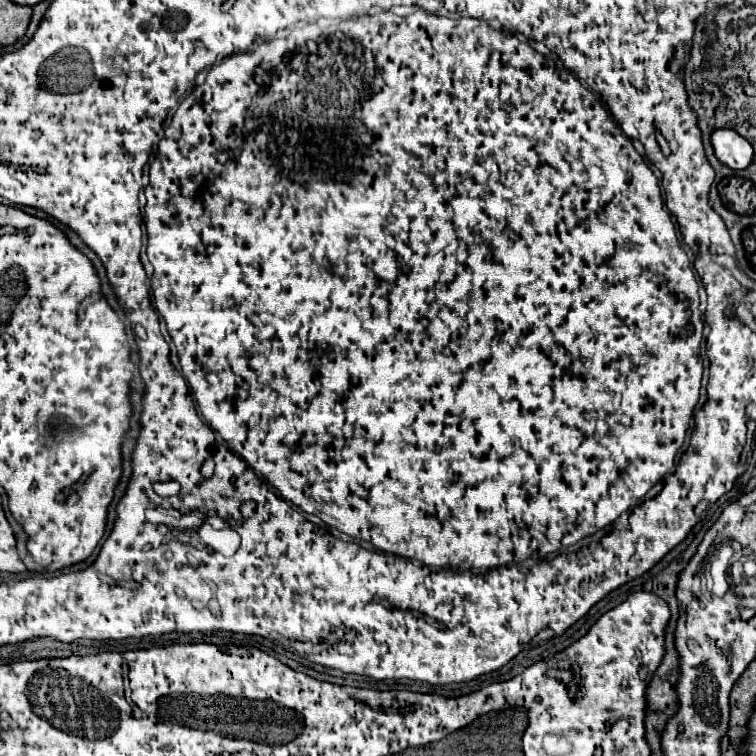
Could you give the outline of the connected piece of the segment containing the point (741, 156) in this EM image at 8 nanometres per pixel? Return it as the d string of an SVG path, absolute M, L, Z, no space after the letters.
M718 130L712 134L712 146L722 164L732 170L744 170L754 160L754 148L734 130Z

